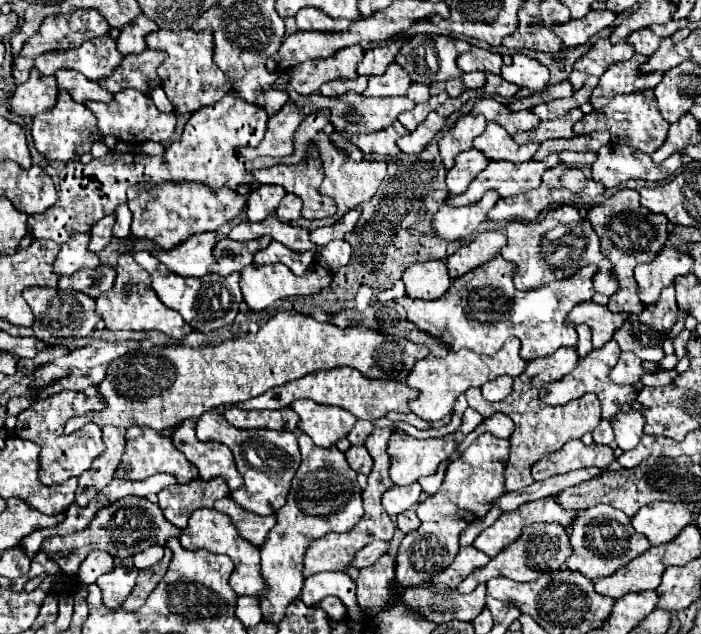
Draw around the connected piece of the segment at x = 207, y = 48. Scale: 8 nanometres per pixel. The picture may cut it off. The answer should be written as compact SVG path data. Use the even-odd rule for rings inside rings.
M153 31L145 37L149 49L161 49L167 53L163 65L159 65L157 73L161 79L161 87L165 89L169 101L175 107L175 113L195 113L203 107L215 105L223 99L223 95L231 93L231 81L213 65L213 33L205 31Z

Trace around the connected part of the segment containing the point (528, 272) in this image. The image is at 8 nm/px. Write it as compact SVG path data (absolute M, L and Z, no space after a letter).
M563 205L557 211L549 211L543 221L533 223L519 223L511 221L505 227L507 245L501 249L501 255L507 261L513 261L517 265L513 283L517 289L537 289L543 287L555 279L567 279L575 275L583 265L595 263L599 265L599 273L595 277L595 291L611 297L615 289L619 287L619 281L615 281L613 265L603 257L599 249L599 237L591 229L591 223L579 215L579 209Z

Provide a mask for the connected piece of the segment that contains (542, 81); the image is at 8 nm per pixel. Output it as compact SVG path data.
M515 53L513 63L501 69L501 77L531 91L543 91L549 83L549 69L543 67L537 59L531 59L523 53Z

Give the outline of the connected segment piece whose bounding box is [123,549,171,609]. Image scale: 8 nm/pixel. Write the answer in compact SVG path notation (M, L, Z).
M165 549L165 557L163 557L157 565L153 565L151 569L139 573L137 585L135 585L131 597L129 597L129 599L125 601L125 605L123 605L125 609L139 609L139 607L145 603L145 599L149 597L149 593L155 589L155 585L157 585L157 583L161 581L161 577L165 575L169 561L171 561L171 551Z

